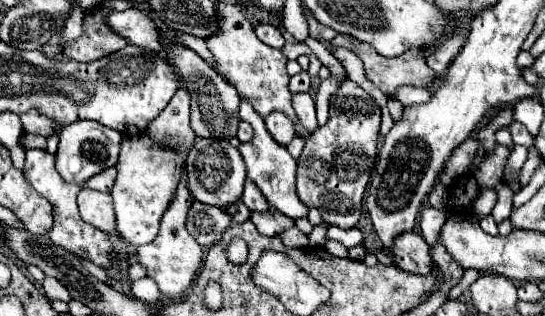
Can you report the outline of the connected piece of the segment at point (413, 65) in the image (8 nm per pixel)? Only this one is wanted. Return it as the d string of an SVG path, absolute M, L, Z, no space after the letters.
M359 42L359 58L365 64L365 78L383 94L393 96L399 86L431 86L435 72L427 66L421 50L409 50L397 58L383 58L369 44Z

